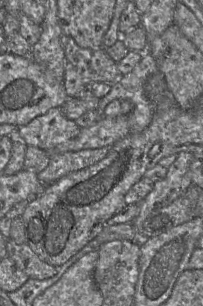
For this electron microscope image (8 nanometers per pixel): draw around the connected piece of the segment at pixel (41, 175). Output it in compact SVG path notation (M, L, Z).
M111 146L79 151L50 152L48 166L37 174L39 181L48 186L70 172L84 169L106 157Z

